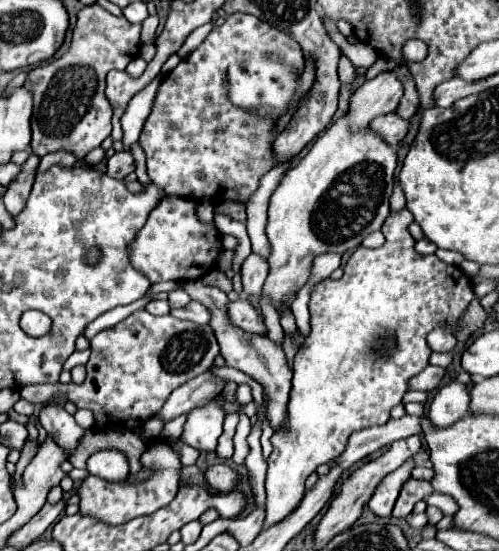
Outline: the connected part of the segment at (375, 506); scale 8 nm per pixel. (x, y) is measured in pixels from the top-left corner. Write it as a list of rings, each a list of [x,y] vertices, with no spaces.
[[[411,458],[409,462],[405,462],[397,472],[387,474],[387,478],[377,486],[375,496],[369,500],[369,510],[375,516],[389,516],[393,510],[393,504],[397,500],[399,490],[403,488],[403,484],[411,478],[411,470],[415,468],[415,458]]]

